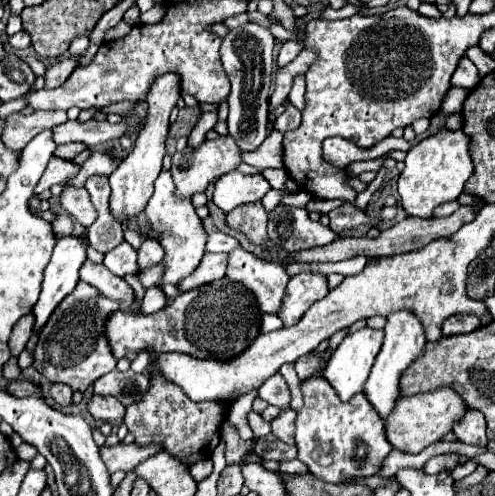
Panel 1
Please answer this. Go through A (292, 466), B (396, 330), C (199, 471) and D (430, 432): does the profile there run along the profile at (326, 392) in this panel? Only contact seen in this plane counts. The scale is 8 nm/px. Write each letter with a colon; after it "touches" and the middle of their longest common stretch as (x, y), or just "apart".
A: touches (304, 463)
B: touches (372, 406)
C: apart
D: touches (386, 436)

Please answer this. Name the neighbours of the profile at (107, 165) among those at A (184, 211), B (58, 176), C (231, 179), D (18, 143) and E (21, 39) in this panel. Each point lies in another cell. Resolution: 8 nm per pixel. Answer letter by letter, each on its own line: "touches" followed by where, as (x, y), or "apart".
A: apart
B: touches (74, 176)
C: apart
D: apart
E: apart

